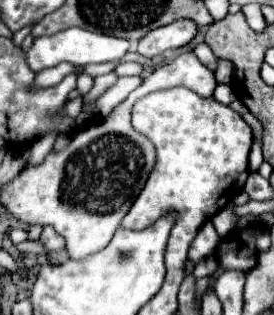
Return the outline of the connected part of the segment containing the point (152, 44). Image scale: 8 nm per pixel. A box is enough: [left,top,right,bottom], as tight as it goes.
[138,19,196,57]

